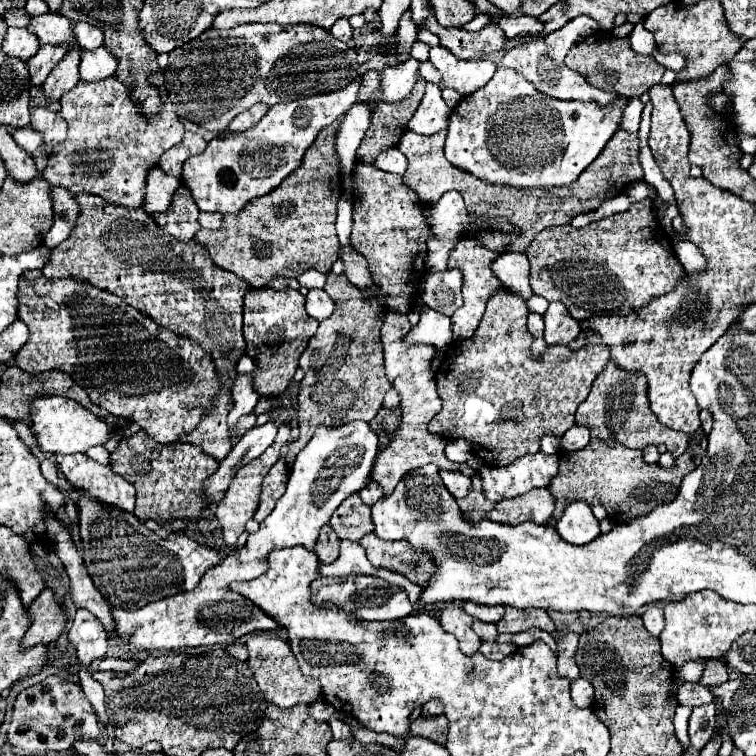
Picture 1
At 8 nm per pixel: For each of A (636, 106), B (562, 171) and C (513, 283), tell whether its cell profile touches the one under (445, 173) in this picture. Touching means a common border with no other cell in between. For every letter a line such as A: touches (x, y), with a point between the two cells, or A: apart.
A: touches (628, 131)
B: touches (512, 186)
C: touches (516, 251)

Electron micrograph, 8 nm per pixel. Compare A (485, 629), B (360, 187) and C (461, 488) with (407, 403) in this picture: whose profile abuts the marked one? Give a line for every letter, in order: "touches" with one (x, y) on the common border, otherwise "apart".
A: apart
B: touches (397, 311)
C: touches (449, 470)

